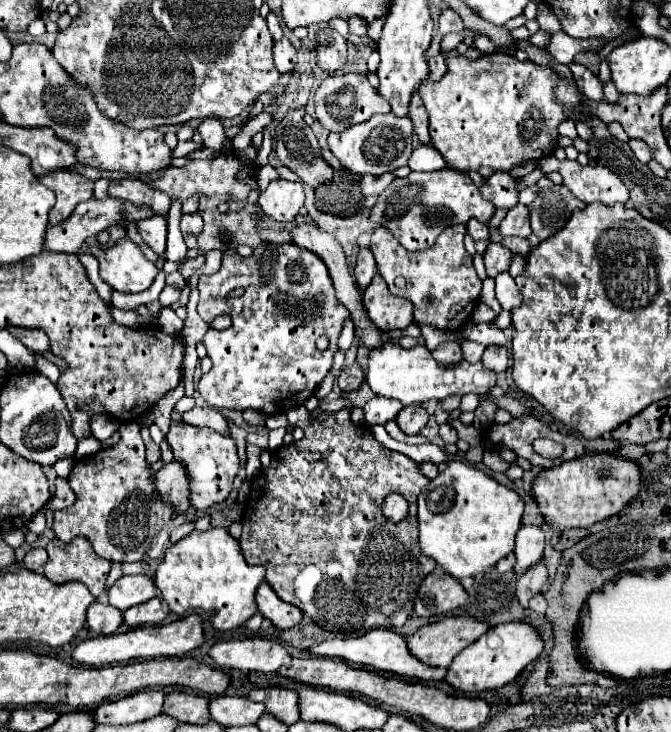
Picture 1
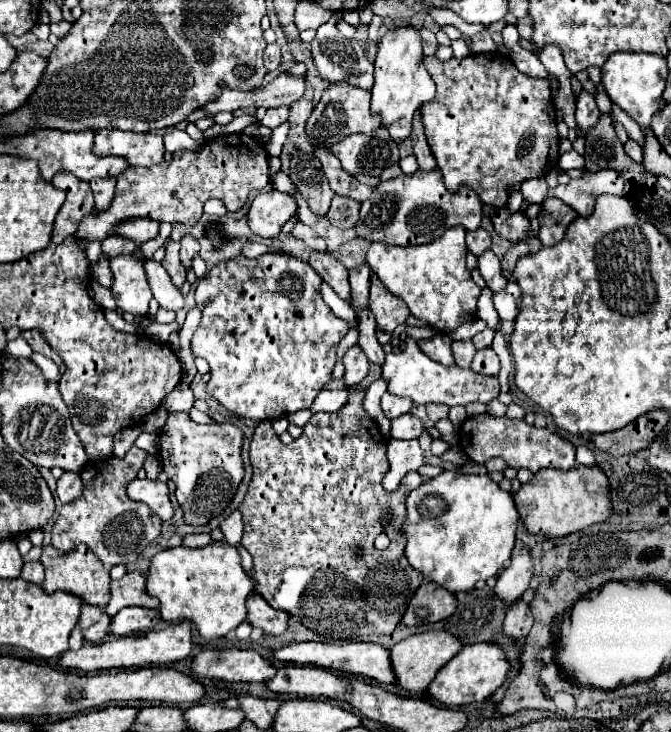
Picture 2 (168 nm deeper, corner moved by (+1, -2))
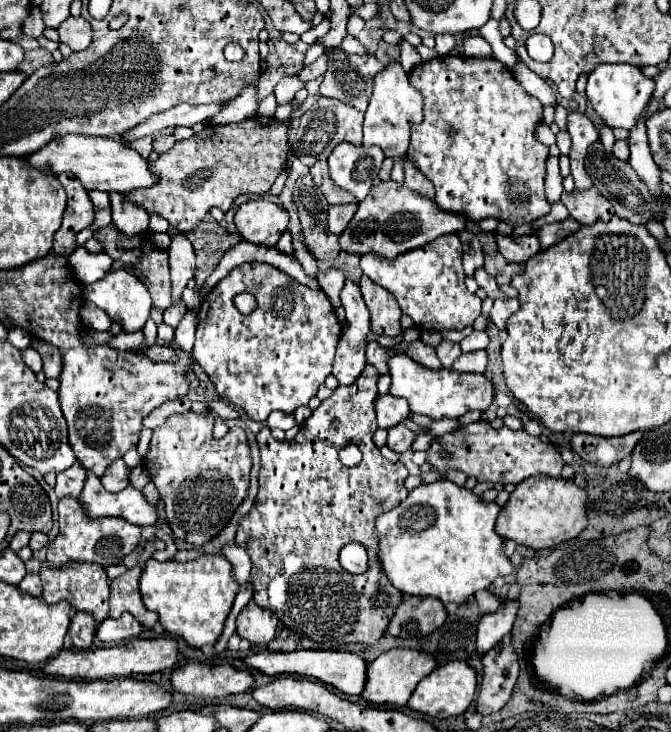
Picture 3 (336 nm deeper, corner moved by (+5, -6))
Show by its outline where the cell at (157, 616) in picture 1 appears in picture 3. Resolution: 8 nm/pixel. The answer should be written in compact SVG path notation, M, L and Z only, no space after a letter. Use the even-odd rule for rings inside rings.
M123 613L119 619L105 619L97 627L97 639L105 643L121 643L125 639L133 639L143 631L131 613Z

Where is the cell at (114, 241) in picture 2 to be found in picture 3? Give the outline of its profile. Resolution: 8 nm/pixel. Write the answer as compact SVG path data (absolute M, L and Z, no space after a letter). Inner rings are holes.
M107 225L95 231L95 239L103 245L103 251L111 257L111 259L119 259L123 261L123 267L145 283L145 287L151 293L153 305L161 311L165 311L171 305L171 281L169 281L169 253L163 249L157 249L153 245L153 241L149 239L149 235L133 235L127 237L123 235L115 225Z

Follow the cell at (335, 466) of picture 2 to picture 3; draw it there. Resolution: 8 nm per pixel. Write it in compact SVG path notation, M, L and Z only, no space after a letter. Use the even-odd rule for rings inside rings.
M367 365L353 385L337 387L333 395L321 401L321 405L301 425L293 441L277 441L273 439L269 427L261 427L257 433L257 443L261 449L259 495L249 515L243 517L235 537L235 543L251 555L253 601L263 609L277 613L283 625L299 637L307 637L323 645L373 645L385 633L397 605L403 601L403 595L387 581L387 577L383 577L383 569L379 569L379 561L375 561L375 549L379 545L375 537L375 517L387 509L393 509L407 497L403 481L409 475L401 463L387 461L371 441L373 433L377 431L377 377L379 371L373 365ZM333 421L337 421L335 427L331 425ZM349 443L363 451L363 459L357 467L345 467L339 461L339 451ZM347 543L361 543L369 551L369 567L365 573L351 575L339 565L339 551ZM307 625L313 627L307 629Z

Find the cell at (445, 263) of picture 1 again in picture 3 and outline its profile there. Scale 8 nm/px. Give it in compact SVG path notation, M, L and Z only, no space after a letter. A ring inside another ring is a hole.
M455 233L443 235L411 253L403 253L395 259L383 259L375 253L361 257L363 273L383 289L387 289L399 303L401 311L413 319L419 329L443 331L465 329L473 325L481 313L481 299L467 291L465 273L461 265L463 249Z

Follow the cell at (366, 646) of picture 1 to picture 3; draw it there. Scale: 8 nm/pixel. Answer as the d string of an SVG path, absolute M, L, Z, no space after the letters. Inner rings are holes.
M299 649L299 651L291 651L291 653L263 651L263 653L255 653L255 655L245 657L245 665L251 669L257 669L269 677L301 675L301 677L317 679L321 683L327 683L327 685L339 689L345 695L355 695L355 697L363 691L365 677L367 677L367 663L359 655L347 653L347 651L325 651L325 649L315 649L315 651Z

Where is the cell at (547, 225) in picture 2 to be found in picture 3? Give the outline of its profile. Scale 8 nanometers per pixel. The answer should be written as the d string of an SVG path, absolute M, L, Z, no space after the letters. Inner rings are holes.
M571 217L565 219L563 223L553 223L553 225L541 227L539 233L537 233L537 237L539 237L539 241L541 241L541 249L547 249L547 247L563 241L567 235L575 233L579 227L581 227L581 225L579 225L575 219L571 219Z

